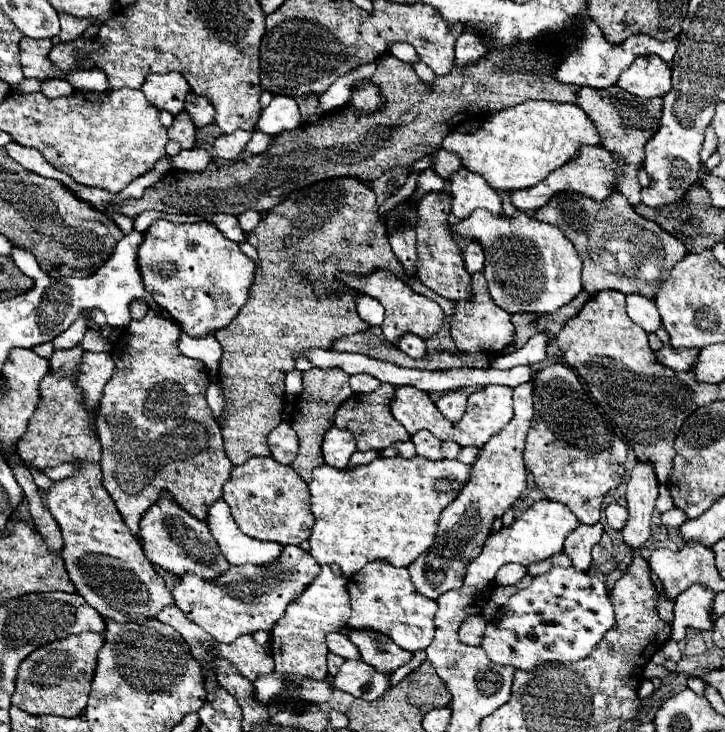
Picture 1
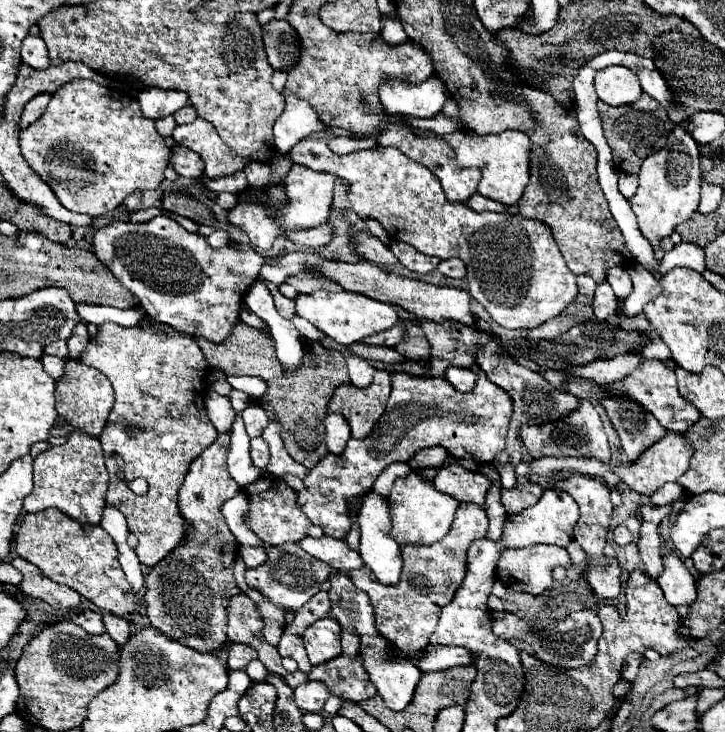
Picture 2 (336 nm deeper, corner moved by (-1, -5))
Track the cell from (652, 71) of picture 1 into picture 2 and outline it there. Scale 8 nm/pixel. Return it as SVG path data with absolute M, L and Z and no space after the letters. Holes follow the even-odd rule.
M627 67L601 69L595 75L595 91L597 97L611 107L633 103L643 93L637 75Z

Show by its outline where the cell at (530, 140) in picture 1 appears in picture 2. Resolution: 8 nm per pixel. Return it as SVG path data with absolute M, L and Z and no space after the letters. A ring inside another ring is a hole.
M459 129L451 135L445 135L445 139L455 149L459 165L481 169L483 177L479 181L477 191L483 197L499 201L507 207L515 205L519 201L519 197L523 195L523 189L529 181L529 147L531 147L531 141L525 133L503 131L503 133L495 133L495 135L475 135L473 131Z

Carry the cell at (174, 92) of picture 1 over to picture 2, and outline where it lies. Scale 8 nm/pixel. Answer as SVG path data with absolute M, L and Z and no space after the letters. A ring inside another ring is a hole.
M151 87L151 89L143 89L137 95L137 101L139 101L141 113L145 117L159 119L159 117L173 115L175 111L179 111L181 107L185 107L187 101L189 101L189 97L183 91L167 91L167 89Z

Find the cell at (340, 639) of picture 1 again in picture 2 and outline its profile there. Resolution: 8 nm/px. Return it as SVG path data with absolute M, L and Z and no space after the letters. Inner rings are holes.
M325 617L309 625L303 633L311 665L321 665L341 653L341 627L335 619Z

